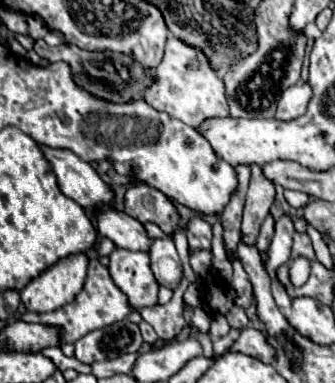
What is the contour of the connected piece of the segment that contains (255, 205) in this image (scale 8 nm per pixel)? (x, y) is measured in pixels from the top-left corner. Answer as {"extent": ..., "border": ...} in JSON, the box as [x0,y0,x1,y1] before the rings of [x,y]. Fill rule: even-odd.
{"extent":[241,167,275,245],"border":[[[251,167],[251,183],[245,195],[245,209],[243,209],[243,225],[241,225],[241,241],[247,245],[255,245],[263,219],[269,215],[269,207],[275,199],[275,187],[261,175],[261,167]]]}

